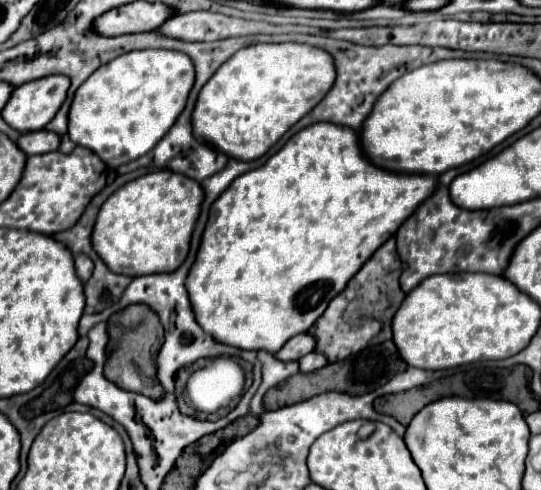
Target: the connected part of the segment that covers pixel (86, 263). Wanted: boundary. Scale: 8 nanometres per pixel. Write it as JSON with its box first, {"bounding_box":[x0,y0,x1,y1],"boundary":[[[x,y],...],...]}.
{"bounding_box":[75,255,93,283],"boundary":[[[87,255],[75,257],[75,271],[77,271],[77,277],[79,277],[83,283],[89,281],[89,277],[93,275],[93,261],[91,261]]]}

